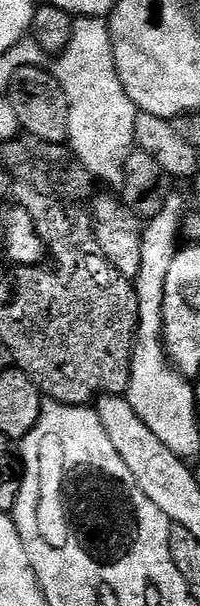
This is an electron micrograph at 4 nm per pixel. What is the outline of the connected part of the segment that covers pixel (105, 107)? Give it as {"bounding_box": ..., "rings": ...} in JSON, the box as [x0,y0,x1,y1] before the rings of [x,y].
{"bounding_box":[55,18,139,189],"rings":[[[101,18],[78,19],[73,26],[71,42],[66,46],[65,51],[56,57],[56,60],[55,75],[61,83],[61,89],[69,107],[68,147],[76,160],[89,171],[94,181],[102,180],[103,183],[113,187],[110,189],[120,189],[125,177],[125,163],[135,150],[133,134],[139,113],[131,98],[127,98],[127,90],[123,90],[123,82],[117,73],[108,23]]]}

